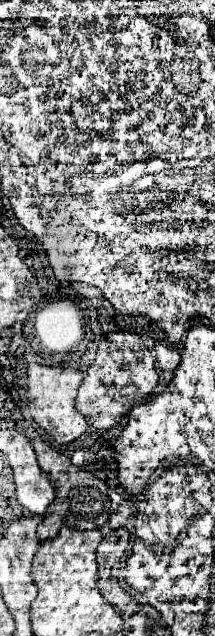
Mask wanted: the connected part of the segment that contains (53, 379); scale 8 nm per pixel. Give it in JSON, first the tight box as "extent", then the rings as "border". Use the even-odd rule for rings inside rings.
{"extent":[26,363,88,443],"border":[[[32,363],[26,368],[26,389],[28,389],[28,399],[30,403],[32,418],[42,429],[46,429],[58,443],[70,443],[78,439],[86,429],[88,423],[84,415],[74,407],[74,397],[78,387],[82,385],[84,373],[80,369],[70,369],[70,367],[48,367],[40,363]]]}

